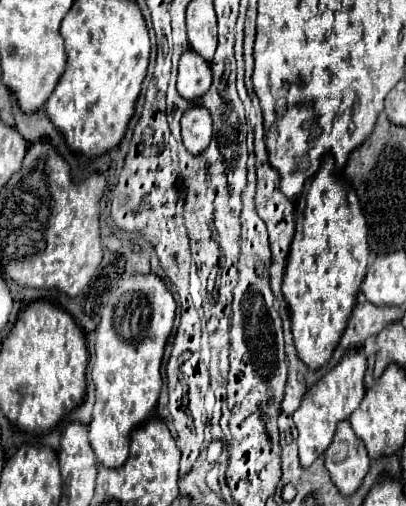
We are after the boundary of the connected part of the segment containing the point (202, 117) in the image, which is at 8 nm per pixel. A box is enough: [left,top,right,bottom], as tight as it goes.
[182,106,212,156]

